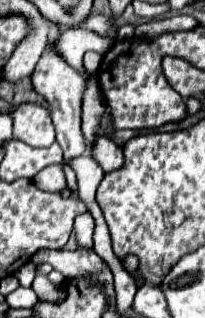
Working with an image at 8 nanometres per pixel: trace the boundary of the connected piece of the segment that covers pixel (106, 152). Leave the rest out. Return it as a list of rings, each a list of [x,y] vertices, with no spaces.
[[[95,134],[95,142],[91,146],[91,156],[93,160],[97,160],[101,164],[101,168],[105,172],[111,172],[111,170],[117,170],[121,164],[123,164],[123,152],[121,148],[109,140],[105,134]]]

